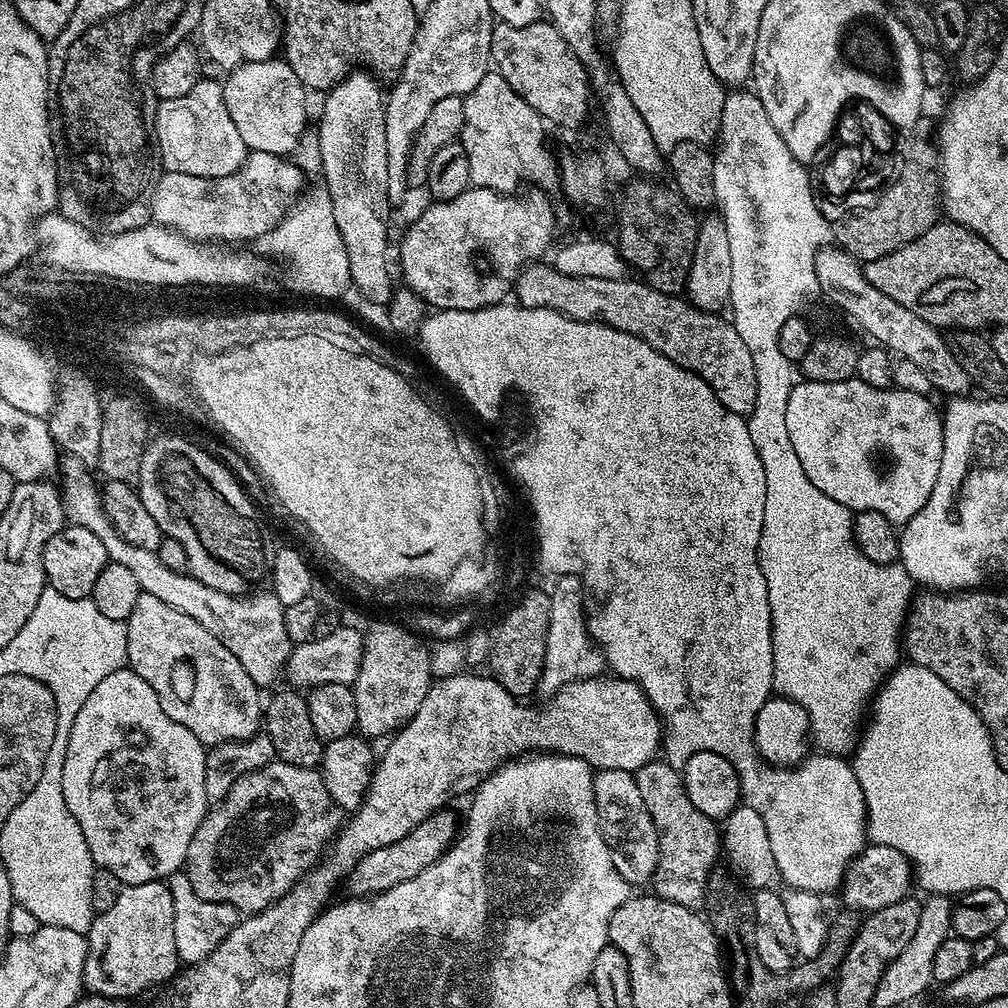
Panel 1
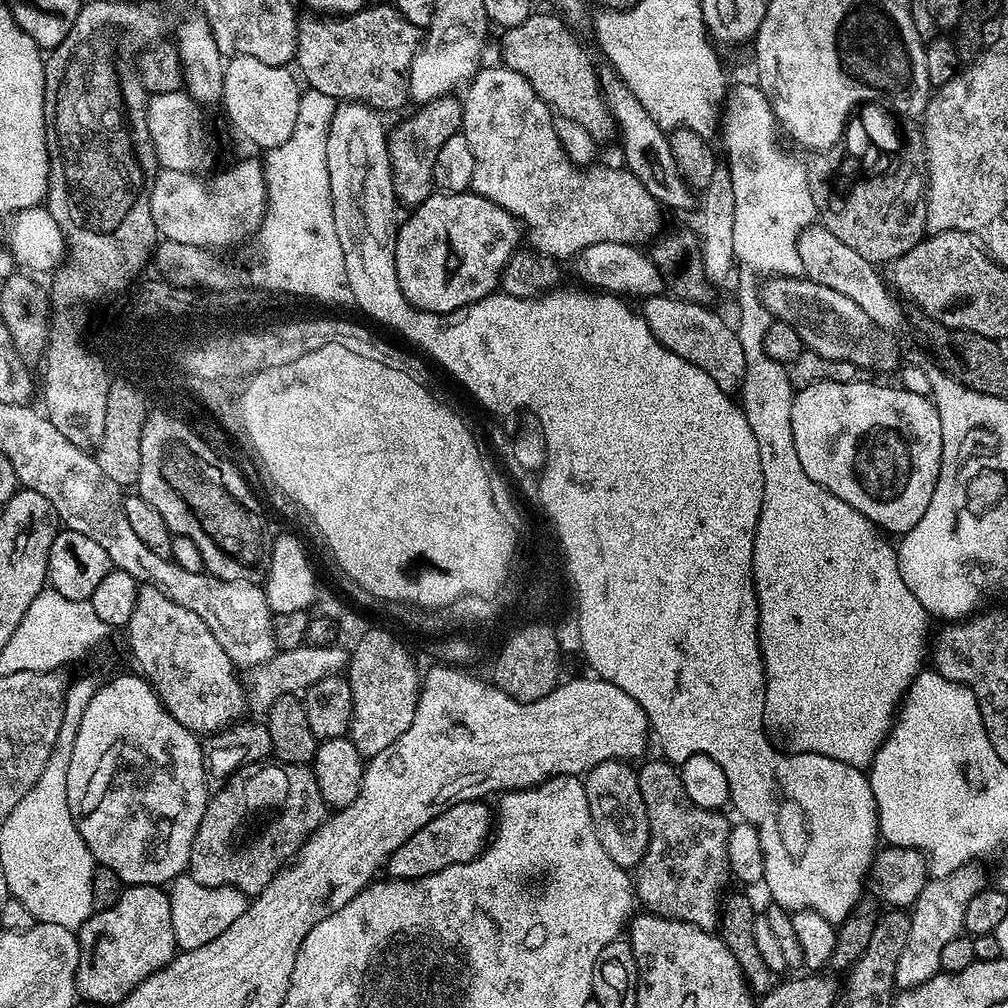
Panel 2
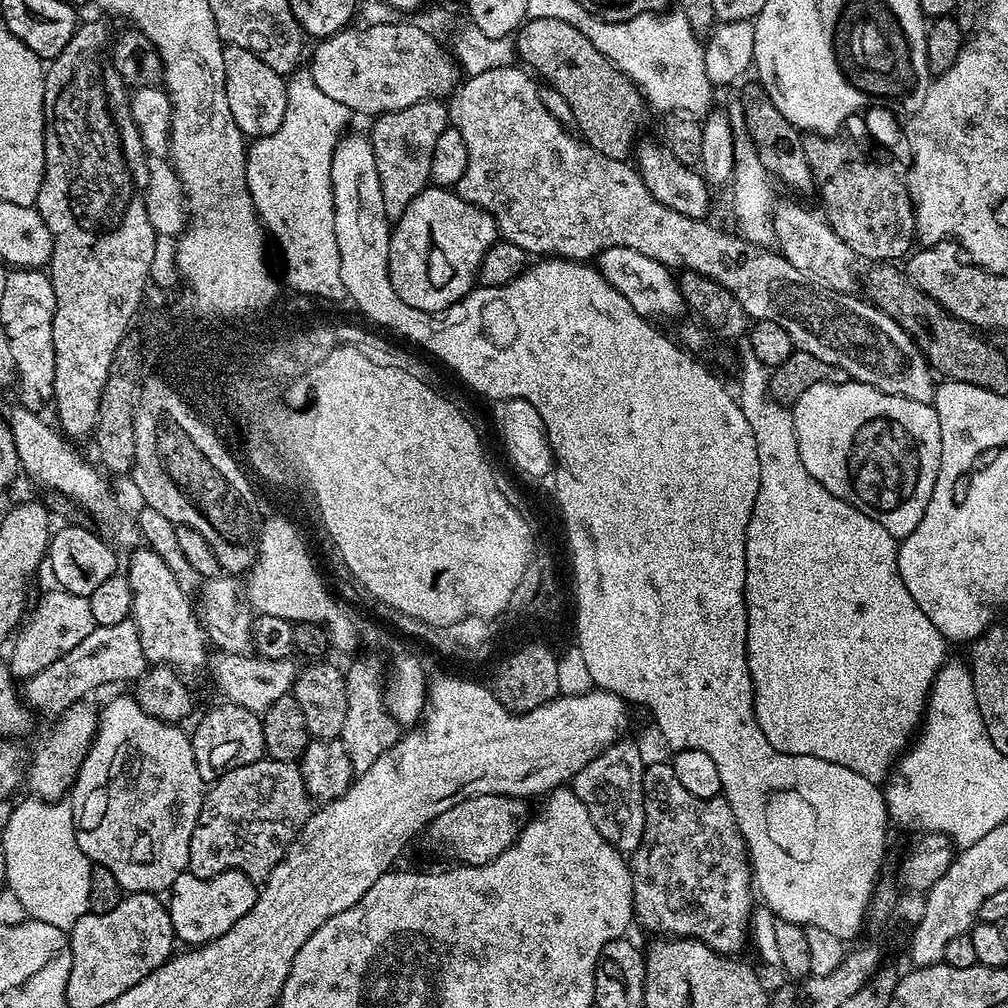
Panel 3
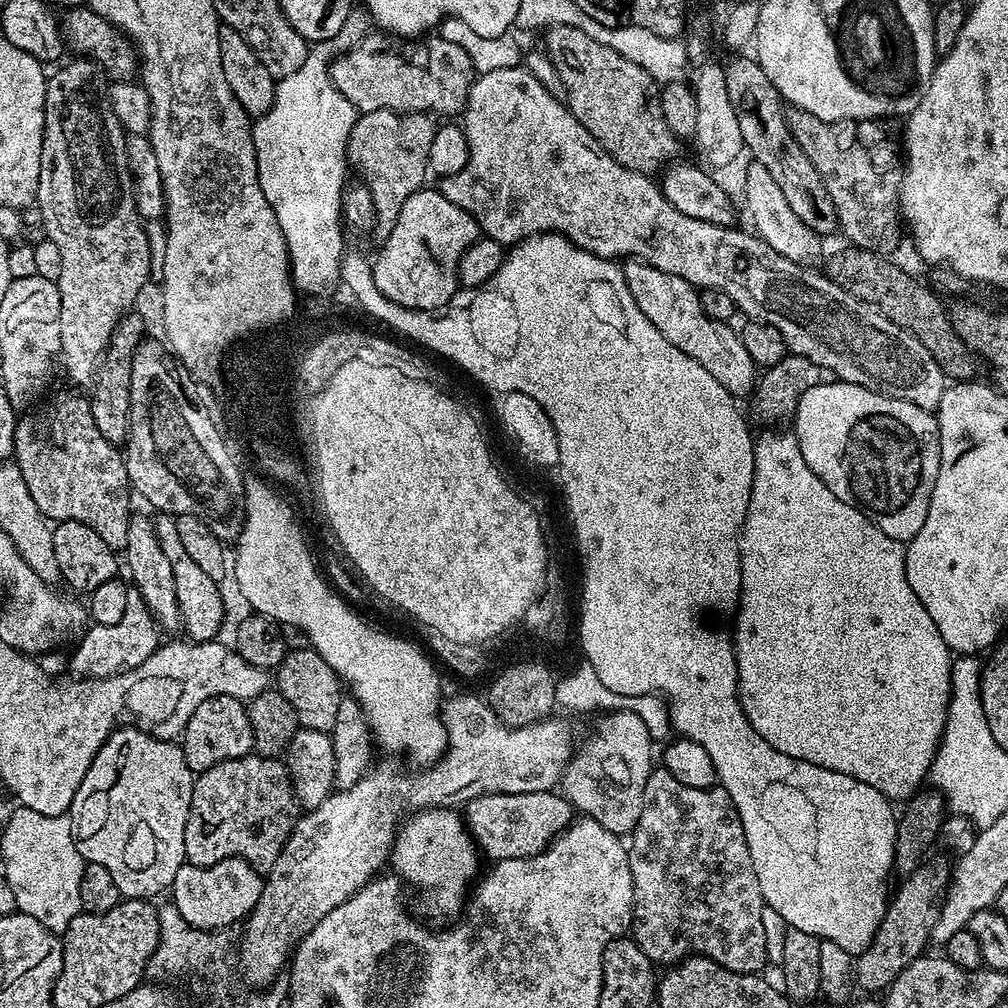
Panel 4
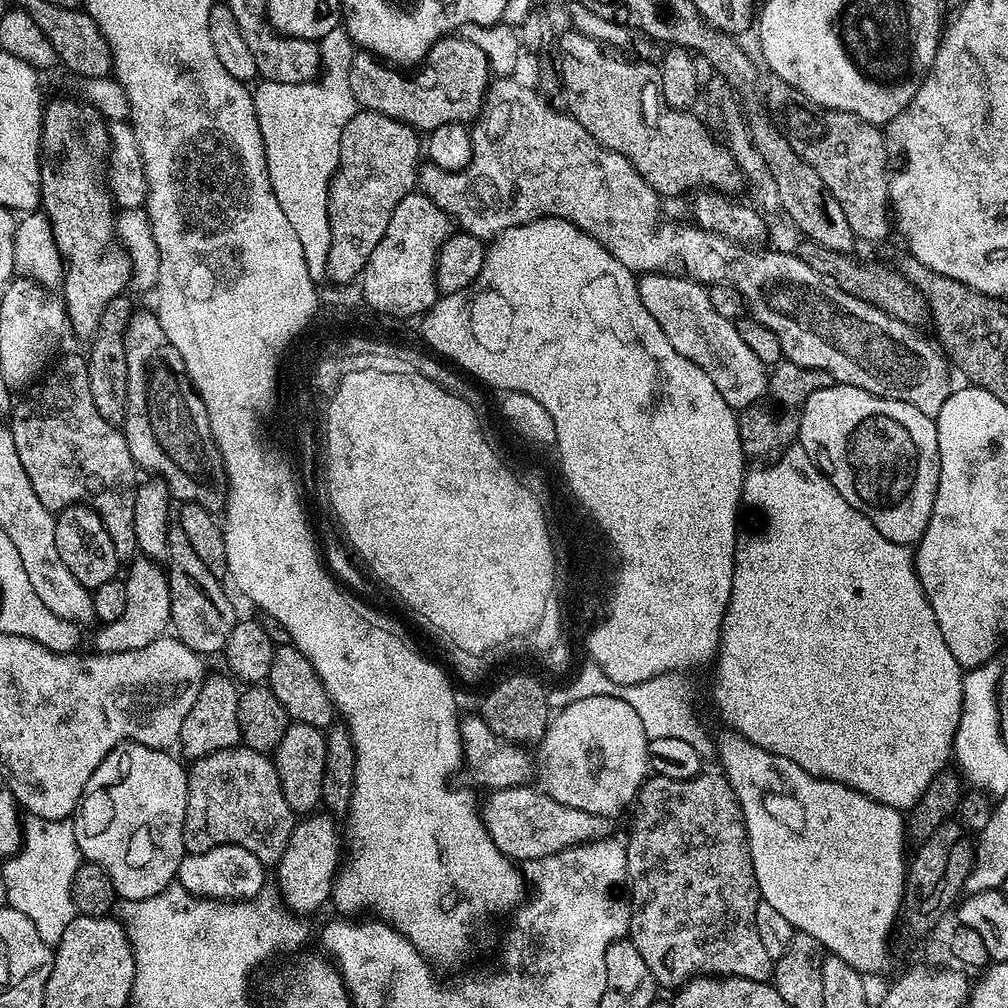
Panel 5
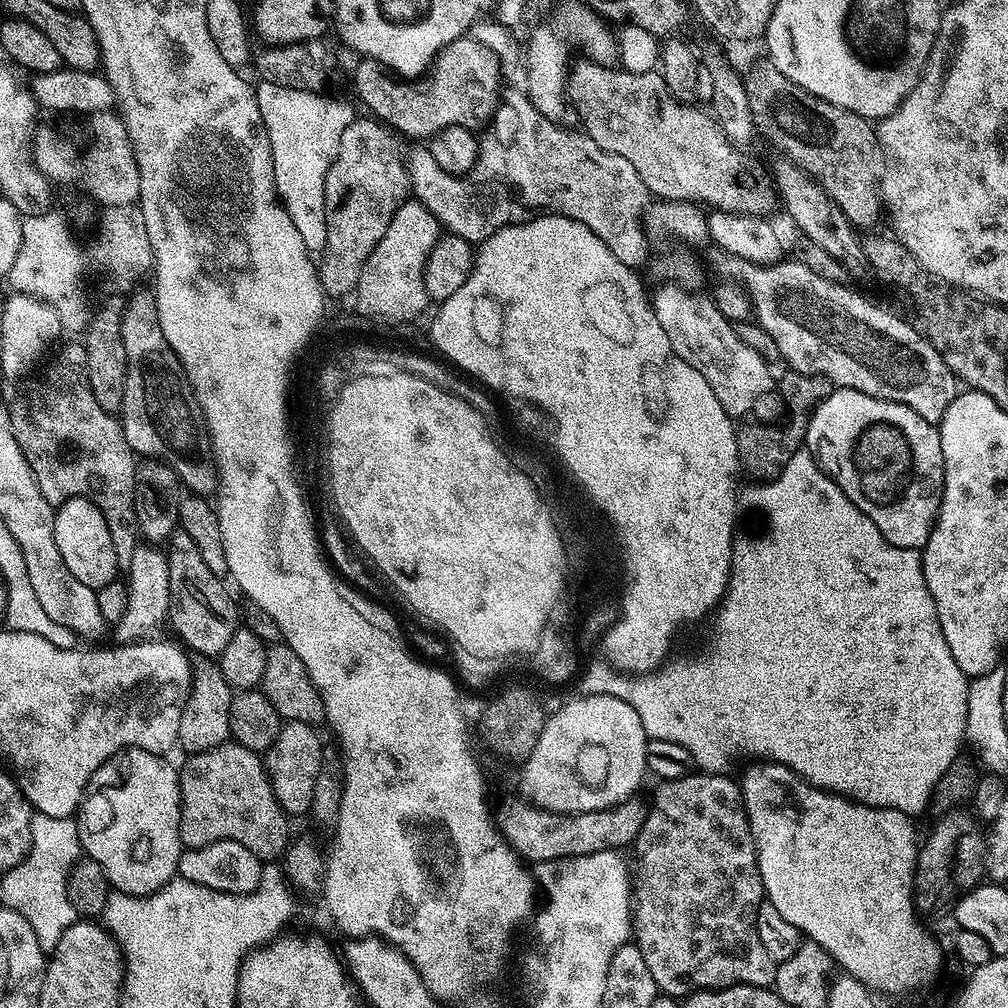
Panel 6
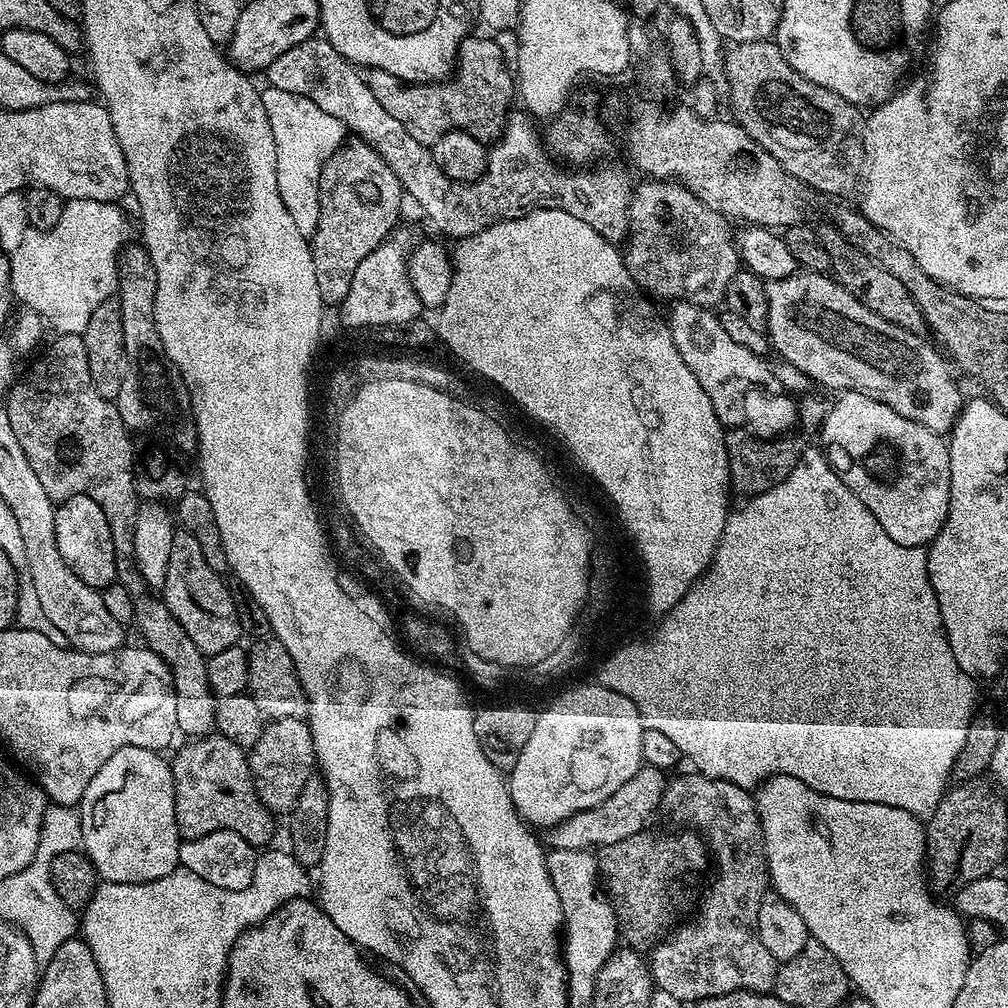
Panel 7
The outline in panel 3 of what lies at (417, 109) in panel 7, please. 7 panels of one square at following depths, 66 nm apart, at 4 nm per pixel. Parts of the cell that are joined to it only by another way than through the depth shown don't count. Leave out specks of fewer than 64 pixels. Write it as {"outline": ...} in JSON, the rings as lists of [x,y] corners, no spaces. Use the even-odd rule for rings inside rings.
{"outline":[[[389,22],[386,24],[379,24],[378,26],[366,26],[365,28],[359,26],[349,26],[344,29],[343,32],[335,32],[332,36],[323,37],[319,41],[320,44],[312,52],[312,65],[310,65],[310,71],[314,82],[318,82],[318,88],[325,91],[330,98],[334,98],[334,102],[342,102],[342,106],[346,106],[349,113],[356,114],[361,112],[362,115],[368,116],[367,118],[375,118],[383,116],[386,112],[393,112],[394,110],[406,110],[406,106],[414,106],[418,102],[423,100],[435,100],[437,98],[448,98],[448,95],[457,91],[458,85],[462,80],[462,69],[455,59],[451,55],[448,56],[444,53],[444,48],[437,37],[431,36],[426,30],[422,30],[414,22],[408,22],[408,24],[395,24],[395,22]]]}

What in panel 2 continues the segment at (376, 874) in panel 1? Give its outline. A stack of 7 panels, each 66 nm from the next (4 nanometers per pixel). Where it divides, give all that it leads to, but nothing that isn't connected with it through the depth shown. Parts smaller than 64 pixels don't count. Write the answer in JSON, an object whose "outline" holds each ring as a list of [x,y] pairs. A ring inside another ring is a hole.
{"outline":[[[483,799],[452,804],[438,818],[426,822],[422,830],[410,834],[394,854],[388,856],[386,872],[394,880],[417,880],[446,866],[473,860],[487,845],[494,831],[494,812]]]}

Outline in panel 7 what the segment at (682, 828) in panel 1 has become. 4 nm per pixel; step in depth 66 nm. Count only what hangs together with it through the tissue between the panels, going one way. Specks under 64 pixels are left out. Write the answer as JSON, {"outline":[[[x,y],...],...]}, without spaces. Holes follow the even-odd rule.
{"outline":[[[699,774],[691,775],[673,775],[669,779],[663,807],[696,824],[692,826],[706,841],[707,847],[716,848],[716,868],[720,873],[717,874],[712,889],[704,896],[696,928],[684,928],[680,933],[677,931],[671,938],[651,949],[650,967],[655,987],[666,994],[674,994],[674,998],[678,998],[684,1006],[692,1006],[697,1000],[721,996],[727,992],[771,993],[776,987],[778,961],[770,954],[770,950],[766,950],[766,946],[762,946],[760,935],[756,933],[758,906],[770,890],[768,860],[764,857],[764,835],[756,809],[756,797],[749,789],[734,786],[734,782],[715,780]]]}

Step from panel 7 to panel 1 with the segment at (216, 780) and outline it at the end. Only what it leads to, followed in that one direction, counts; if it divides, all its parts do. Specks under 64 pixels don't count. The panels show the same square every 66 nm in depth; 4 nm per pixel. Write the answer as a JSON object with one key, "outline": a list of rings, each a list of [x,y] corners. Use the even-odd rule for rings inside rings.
{"outline":[[[275,759],[271,764],[238,778],[238,782],[230,786],[230,794],[209,807],[204,821],[198,830],[194,830],[194,838],[190,838],[186,861],[190,886],[194,886],[194,894],[198,894],[198,898],[229,904],[241,914],[266,910],[266,906],[286,895],[321,859],[345,820],[345,813],[341,812],[334,798],[330,798],[330,790],[326,790],[326,782],[322,782],[316,768],[288,765]]]}

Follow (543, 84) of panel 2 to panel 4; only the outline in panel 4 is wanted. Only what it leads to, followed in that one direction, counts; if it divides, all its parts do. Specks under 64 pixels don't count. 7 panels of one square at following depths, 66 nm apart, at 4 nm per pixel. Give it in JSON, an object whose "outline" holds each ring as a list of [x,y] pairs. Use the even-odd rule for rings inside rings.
{"outline":[[[558,24],[547,29],[543,36],[543,47],[547,49],[548,56],[566,86],[568,109],[572,111],[574,118],[578,118],[578,122],[582,122],[582,126],[586,126],[586,130],[590,130],[590,134],[594,134],[594,138],[618,163],[635,172],[656,174],[679,157],[676,155],[680,152],[681,137],[673,134],[670,126],[666,124],[660,105],[661,85],[646,69],[623,57],[610,46],[595,41],[574,26]]]}

